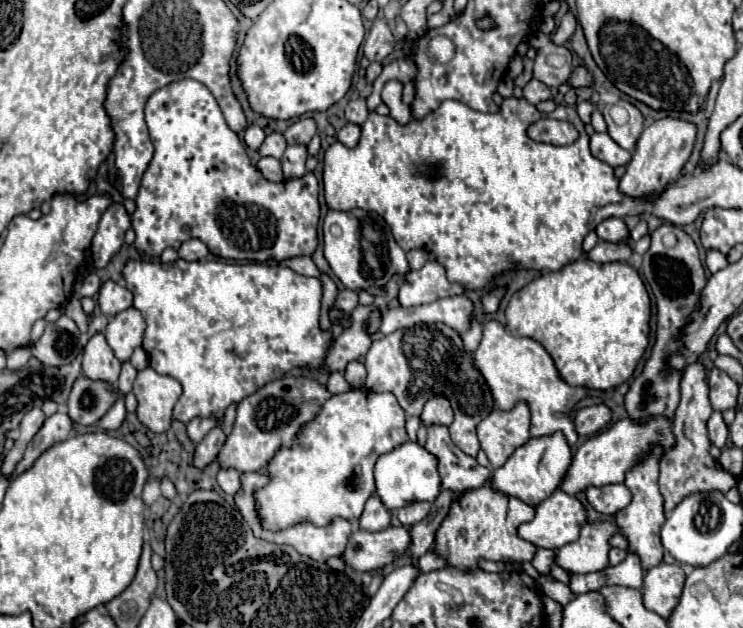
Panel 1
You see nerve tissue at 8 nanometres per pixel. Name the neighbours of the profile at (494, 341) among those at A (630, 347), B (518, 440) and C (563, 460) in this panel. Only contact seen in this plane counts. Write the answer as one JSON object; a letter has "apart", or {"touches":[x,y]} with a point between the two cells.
{"A":{"touches":[547,353]},"B":{"touches":[529,409]},"C":{"touches":[551,435]}}

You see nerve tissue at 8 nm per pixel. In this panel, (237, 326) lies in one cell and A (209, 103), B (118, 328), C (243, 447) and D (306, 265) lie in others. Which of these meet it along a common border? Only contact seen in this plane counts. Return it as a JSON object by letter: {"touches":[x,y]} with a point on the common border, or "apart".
{"A":{"touches":[244,261]},"B":{"touches":[145,323]},"C":{"touches":[259,388]},"D":{"touches":[297,272]}}

